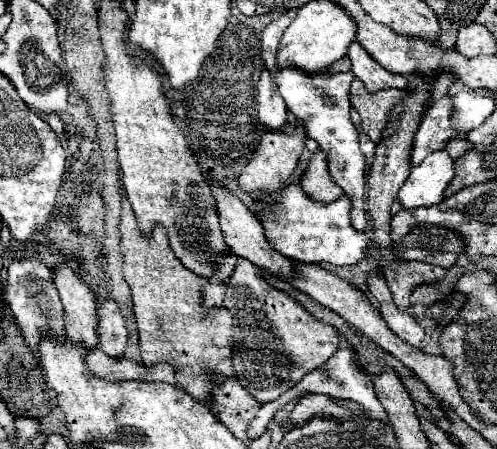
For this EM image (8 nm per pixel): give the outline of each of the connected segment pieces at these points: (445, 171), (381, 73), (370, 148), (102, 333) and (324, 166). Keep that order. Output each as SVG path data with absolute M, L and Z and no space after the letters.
M445 150L429 154L419 166L411 168L409 178L401 186L397 196L401 208L415 210L439 204L453 174L453 158Z
M353 42L347 52L351 60L351 72L365 84L369 92L377 90L387 90L387 88L399 88L405 90L409 88L409 80L401 74L391 74L385 68L381 68L363 48L361 44Z
M363 132L358 133L358 140L360 144L360 149L365 157L366 169L369 170L373 162L373 156L376 149L376 144L372 142L369 137Z
M97 300L97 316L99 316L99 344L97 348L107 352L111 358L125 356L127 348L127 328L125 320L119 312L119 306L113 300Z
M317 150L315 156L309 160L307 170L301 174L301 186L311 200L321 204L329 204L345 196L345 192L337 184L333 184L327 154L323 150Z

